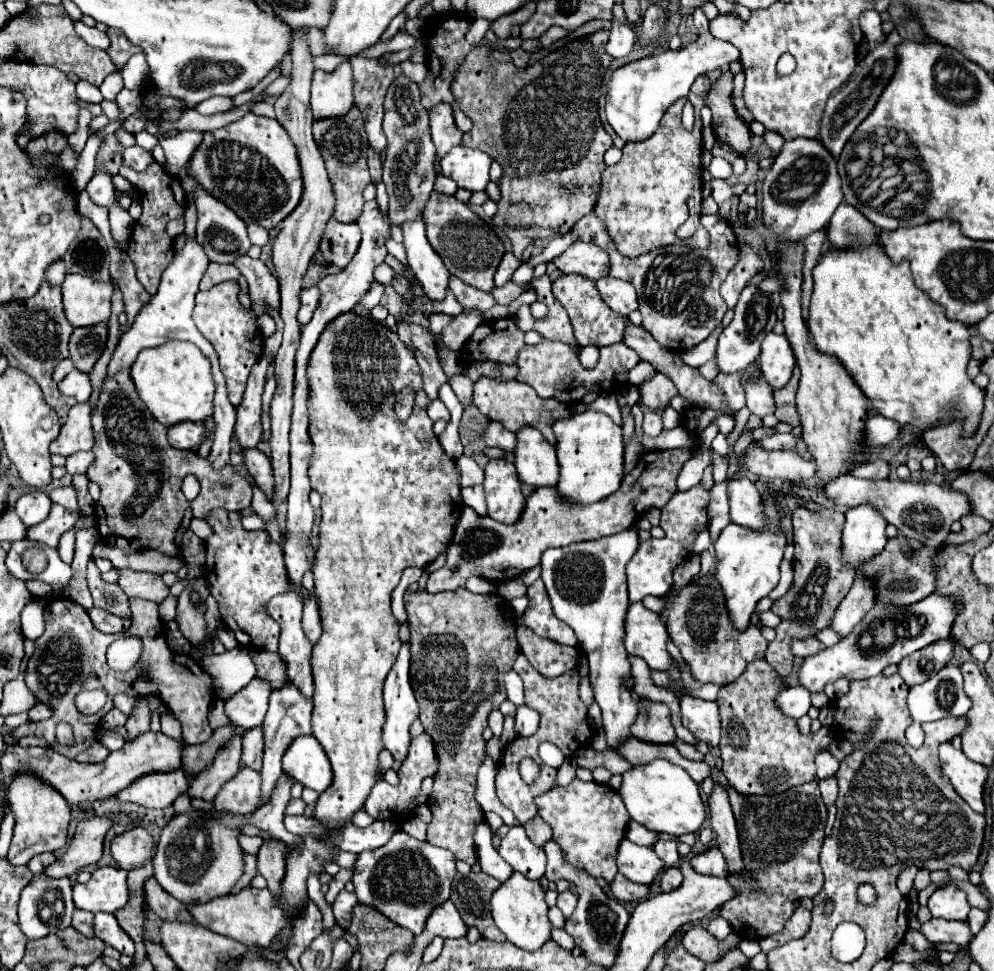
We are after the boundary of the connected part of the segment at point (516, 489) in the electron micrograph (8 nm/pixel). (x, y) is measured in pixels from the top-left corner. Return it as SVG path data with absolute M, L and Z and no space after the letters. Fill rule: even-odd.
M489 460L485 468L487 516L503 524L515 524L525 508L521 482L515 464L509 460Z

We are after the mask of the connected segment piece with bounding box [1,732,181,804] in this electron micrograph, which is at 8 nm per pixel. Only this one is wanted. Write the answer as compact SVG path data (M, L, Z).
M145 732L145 734L137 736L131 744L125 744L121 750L111 752L107 756L107 760L99 762L99 764L79 764L77 760L69 760L69 758L61 756L59 752L47 750L47 748L35 748L35 754L31 754L27 748L21 748L21 746L15 744L15 746L9 746L1 756L5 786L9 786L13 774L25 764L29 764L41 780L49 782L55 790L59 790L61 796L69 804L77 804L77 802L113 796L113 794L121 792L123 788L127 788L137 778L147 776L151 772L173 772L173 770L177 770L181 766L181 744L177 740L165 736L165 734Z

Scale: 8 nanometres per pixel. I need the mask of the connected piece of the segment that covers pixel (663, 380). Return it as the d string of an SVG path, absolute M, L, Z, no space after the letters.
M661 372L655 374L653 380L645 382L643 386L639 386L641 390L641 402L649 408L649 410L665 410L669 400L673 396L677 396L675 392L675 384L671 384L669 376L663 376Z

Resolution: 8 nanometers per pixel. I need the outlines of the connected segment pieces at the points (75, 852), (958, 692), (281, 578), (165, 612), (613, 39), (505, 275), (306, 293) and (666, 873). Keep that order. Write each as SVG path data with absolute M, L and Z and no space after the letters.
M89 818L79 822L67 852L57 858L51 866L47 866L43 874L51 878L63 878L77 874L87 864L97 864L103 852L103 836L109 828L111 820L107 818Z
M945 666L927 682L913 686L907 702L917 724L947 716L965 716L971 708L971 700L963 692L963 676L957 666Z
M215 510L207 522L213 528L213 536L207 540L205 578L211 586L211 596L219 604L221 622L235 632L241 646L251 650L277 652L279 624L265 614L265 604L279 592L291 588L287 584L287 568L283 564L283 548L271 540L265 530L247 532L241 526L241 514Z
M169 596L167 600L163 600L163 602L159 604L159 618L161 618L163 622L173 620L173 618L175 618L175 606L177 606L177 598Z
M615 4L613 6L613 14L615 14L615 22L613 22L613 30L611 30L611 36L609 36L609 42L605 46L607 54L611 58L623 58L627 56L631 50L633 50L633 44L635 44L635 32L633 28L625 26L625 14L623 14L623 6L621 4Z
M507 252L507 254L503 256L499 268L497 268L497 274L495 274L495 286L503 286L503 284L507 284L507 282L511 280L513 272L517 270L517 266L519 266L519 262L515 260L515 256L513 256L511 252Z
M317 286L307 288L307 290L303 290L303 292L301 292L299 322L301 322L303 326L305 326L305 324L311 320L311 316L313 316L313 312L315 312L317 304L319 304L319 288L317 288Z
M665 868L661 874L661 890L663 892L671 892L675 888L679 888L683 882L683 874L679 874L677 868Z

